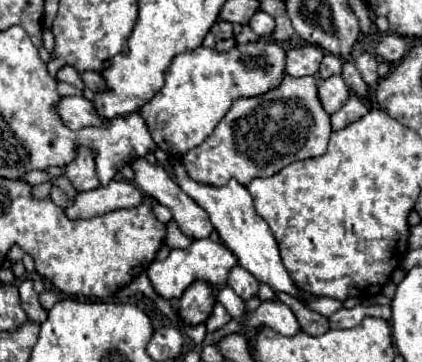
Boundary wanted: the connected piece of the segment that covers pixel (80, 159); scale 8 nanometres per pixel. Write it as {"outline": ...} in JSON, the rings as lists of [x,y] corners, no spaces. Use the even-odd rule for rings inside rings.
{"outline":[[[77,146],[73,162],[65,166],[65,174],[77,192],[87,192],[97,188],[99,176],[95,170],[95,152],[85,146]]]}

